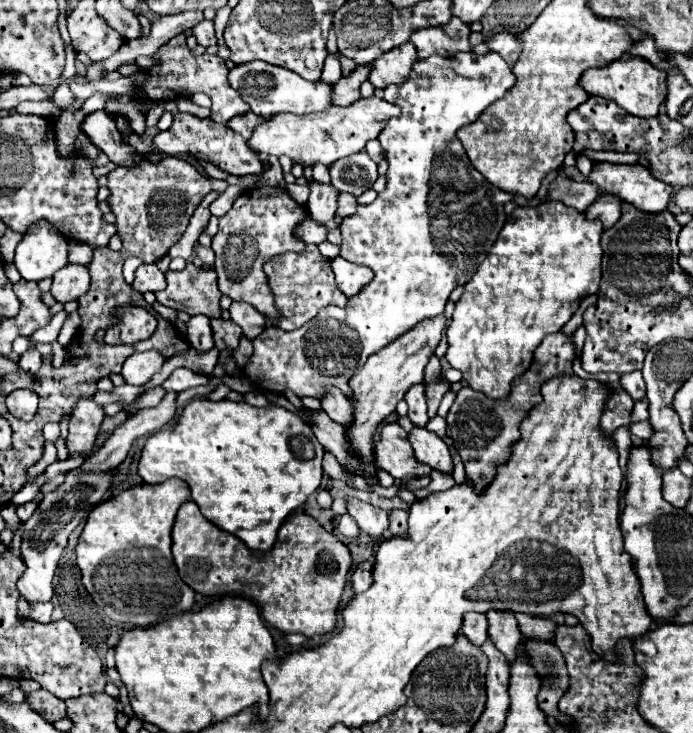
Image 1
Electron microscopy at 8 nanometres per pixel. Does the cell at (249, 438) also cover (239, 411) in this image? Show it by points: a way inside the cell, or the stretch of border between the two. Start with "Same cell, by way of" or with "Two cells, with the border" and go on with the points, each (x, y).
Same cell, by way of (252, 423)

